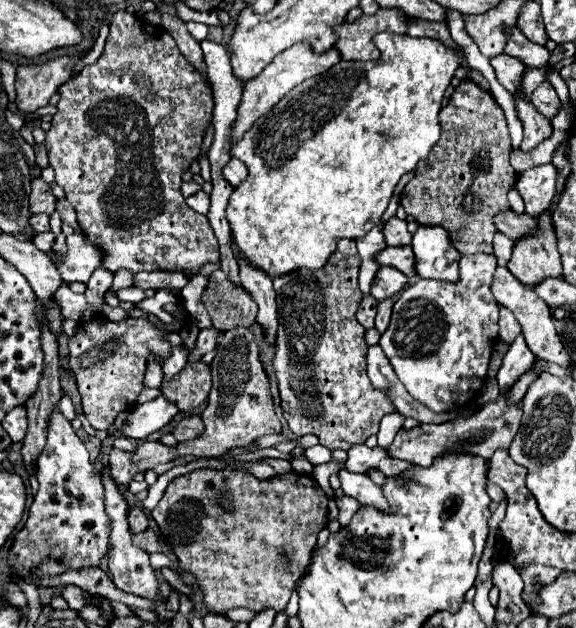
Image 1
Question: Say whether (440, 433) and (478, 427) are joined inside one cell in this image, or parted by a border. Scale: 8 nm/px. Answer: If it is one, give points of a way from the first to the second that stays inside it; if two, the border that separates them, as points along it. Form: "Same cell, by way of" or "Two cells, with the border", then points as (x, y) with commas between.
Same cell, by way of (459, 431)

